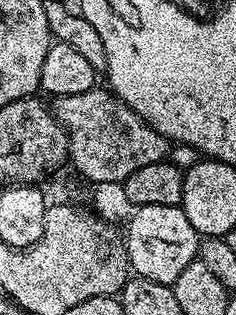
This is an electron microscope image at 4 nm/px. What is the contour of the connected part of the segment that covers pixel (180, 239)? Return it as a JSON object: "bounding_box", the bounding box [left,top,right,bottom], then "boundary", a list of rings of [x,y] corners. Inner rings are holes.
{"bounding_box":[122,205,200,286],"boundary":[[[141,205],[133,213],[136,214],[128,221],[128,233],[126,229],[122,237],[131,272],[142,279],[172,286],[182,270],[197,260],[200,234],[194,231],[179,205]]]}

